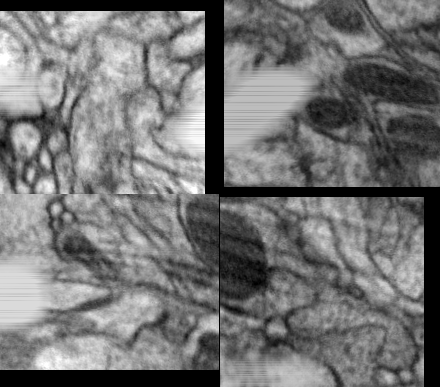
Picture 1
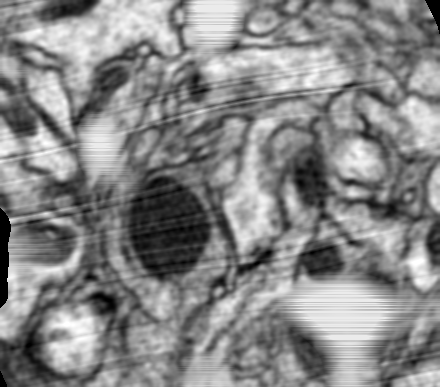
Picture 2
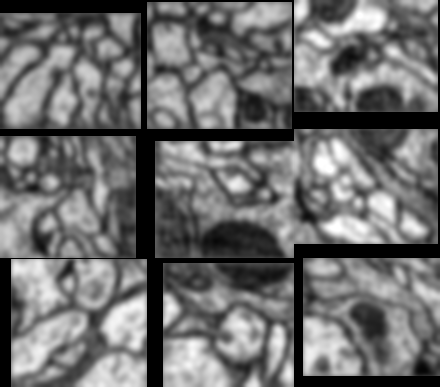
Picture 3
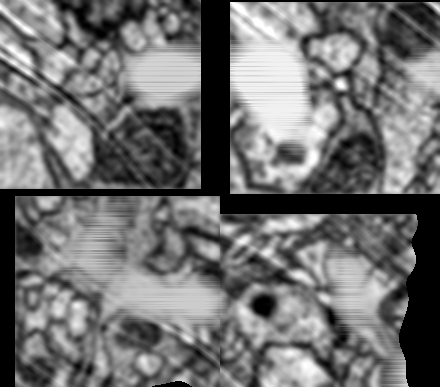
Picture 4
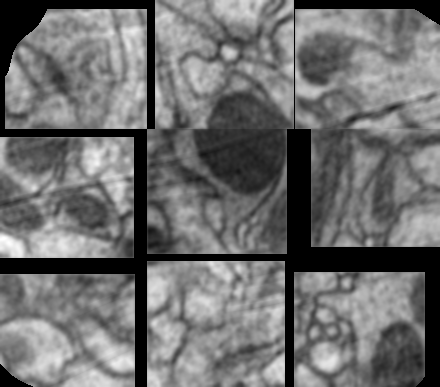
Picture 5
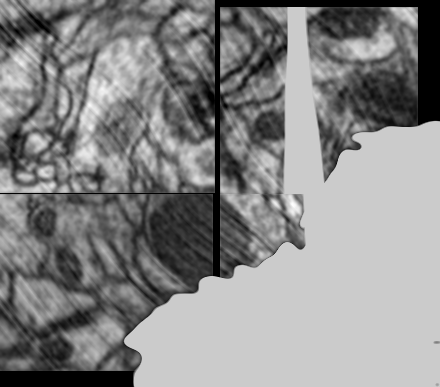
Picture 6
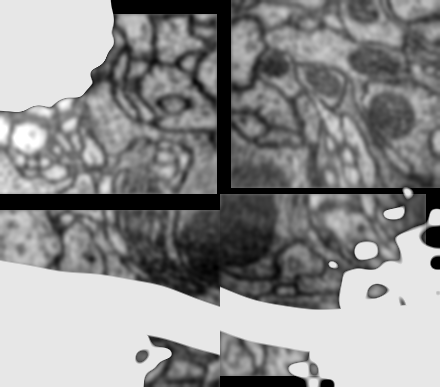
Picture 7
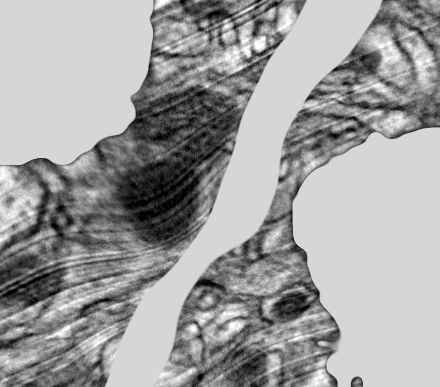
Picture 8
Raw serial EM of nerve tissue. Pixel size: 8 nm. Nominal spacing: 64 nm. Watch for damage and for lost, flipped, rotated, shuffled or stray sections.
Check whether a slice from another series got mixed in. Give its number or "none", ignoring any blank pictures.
none

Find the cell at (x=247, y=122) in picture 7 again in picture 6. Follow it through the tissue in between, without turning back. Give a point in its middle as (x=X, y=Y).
(x=170, y=179)

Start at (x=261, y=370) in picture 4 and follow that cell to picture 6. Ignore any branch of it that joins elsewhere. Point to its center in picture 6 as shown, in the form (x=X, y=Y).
(x=224, y=53)

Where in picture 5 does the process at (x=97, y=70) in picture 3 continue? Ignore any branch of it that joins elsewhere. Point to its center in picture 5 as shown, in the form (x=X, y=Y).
(x=253, y=381)

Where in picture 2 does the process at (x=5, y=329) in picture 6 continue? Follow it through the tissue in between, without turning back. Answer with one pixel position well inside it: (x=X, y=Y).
(x=7, y=67)

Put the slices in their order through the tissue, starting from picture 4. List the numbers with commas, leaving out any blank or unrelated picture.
4, 8, 3, 7, 5, 1, 2, 6

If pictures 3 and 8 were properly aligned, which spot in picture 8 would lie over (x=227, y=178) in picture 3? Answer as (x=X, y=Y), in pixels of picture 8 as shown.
(x=282, y=225)

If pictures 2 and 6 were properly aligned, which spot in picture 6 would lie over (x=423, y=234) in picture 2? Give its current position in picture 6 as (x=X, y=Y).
(x=328, y=40)

